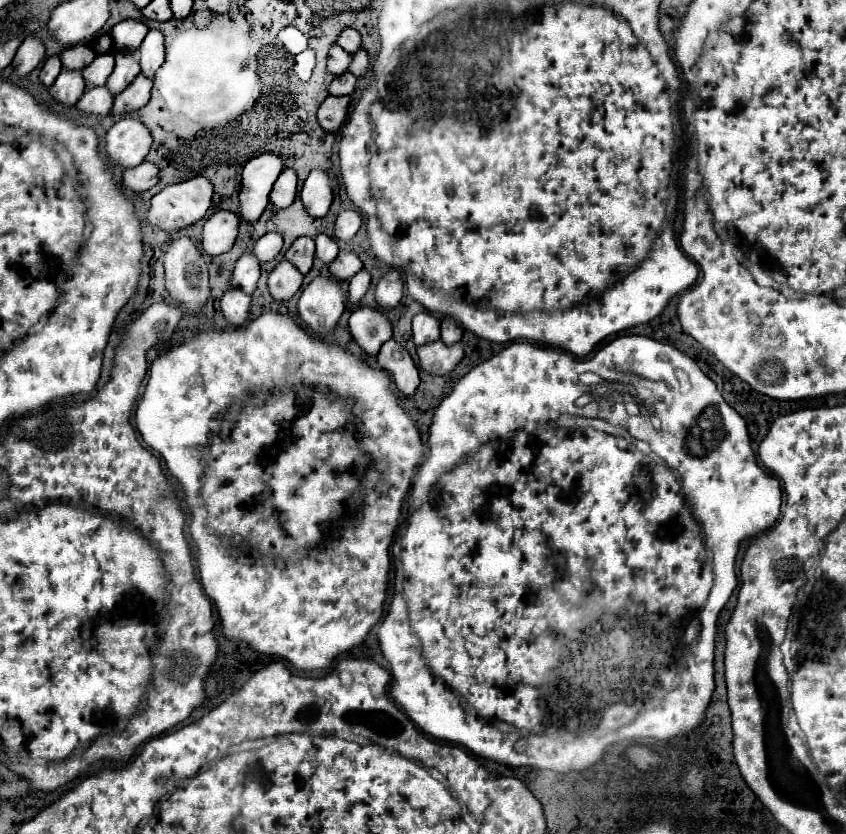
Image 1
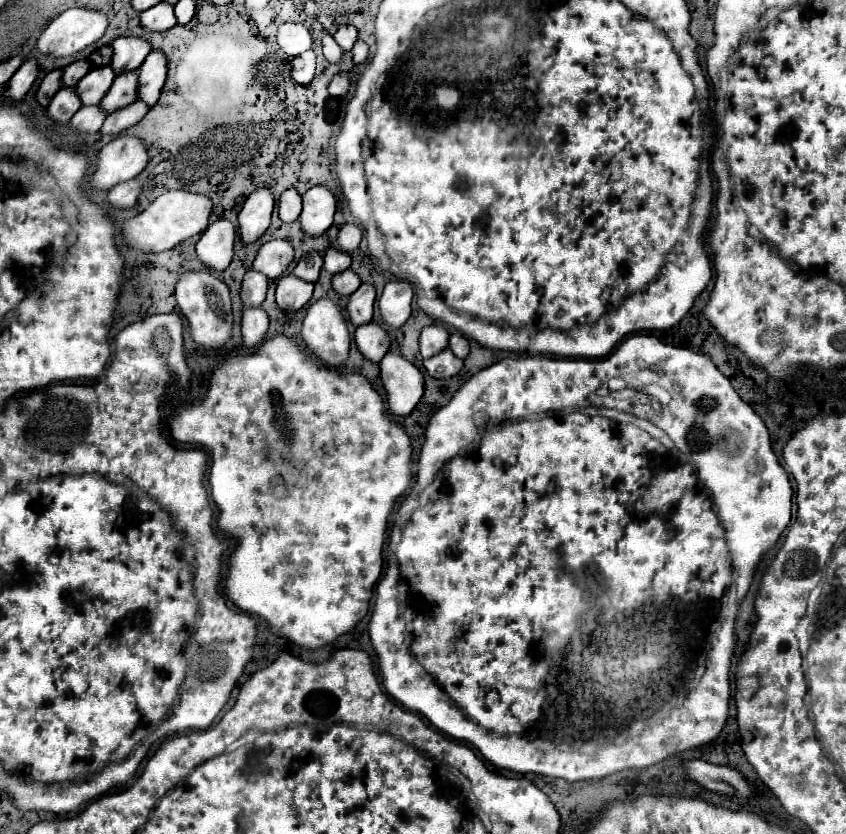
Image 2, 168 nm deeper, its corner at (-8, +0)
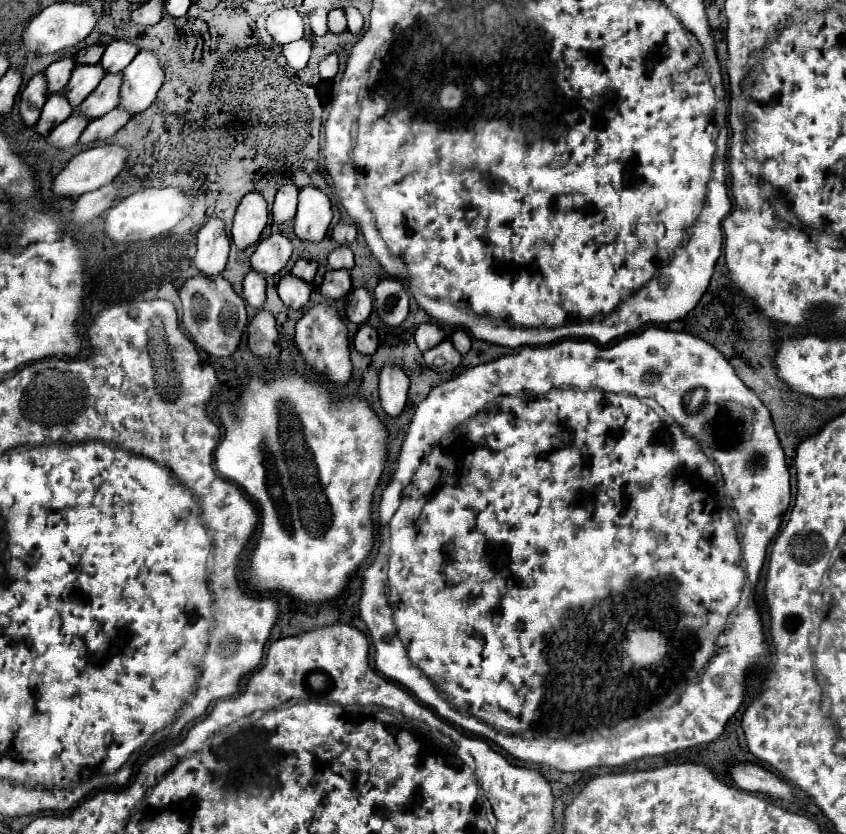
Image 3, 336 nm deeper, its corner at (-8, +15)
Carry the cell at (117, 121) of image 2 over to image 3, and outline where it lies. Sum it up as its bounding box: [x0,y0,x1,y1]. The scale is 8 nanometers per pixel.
[80,108,132,144]

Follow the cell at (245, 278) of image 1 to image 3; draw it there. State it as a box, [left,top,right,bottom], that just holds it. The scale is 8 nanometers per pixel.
[244,270,266,308]

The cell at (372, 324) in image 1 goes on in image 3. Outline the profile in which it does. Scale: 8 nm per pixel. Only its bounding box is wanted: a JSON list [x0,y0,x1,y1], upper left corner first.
[354,322,378,356]

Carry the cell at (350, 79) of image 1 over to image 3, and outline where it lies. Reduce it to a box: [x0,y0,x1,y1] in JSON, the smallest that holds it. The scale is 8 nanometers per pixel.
[320,54,338,80]

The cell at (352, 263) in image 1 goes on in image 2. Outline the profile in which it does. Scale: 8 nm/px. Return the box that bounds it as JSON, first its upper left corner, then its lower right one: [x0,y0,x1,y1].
[332,269,360,295]

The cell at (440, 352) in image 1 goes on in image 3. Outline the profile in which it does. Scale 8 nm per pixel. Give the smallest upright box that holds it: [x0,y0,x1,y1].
[424,338,462,372]

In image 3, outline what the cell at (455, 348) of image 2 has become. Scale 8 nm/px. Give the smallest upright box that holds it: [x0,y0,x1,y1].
[450,328,470,354]

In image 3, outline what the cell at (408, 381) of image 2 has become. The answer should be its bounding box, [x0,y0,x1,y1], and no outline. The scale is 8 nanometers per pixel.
[380,364,410,416]

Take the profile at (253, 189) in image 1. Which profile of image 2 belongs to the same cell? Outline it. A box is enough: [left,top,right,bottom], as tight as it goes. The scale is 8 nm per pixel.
[238,189,274,245]

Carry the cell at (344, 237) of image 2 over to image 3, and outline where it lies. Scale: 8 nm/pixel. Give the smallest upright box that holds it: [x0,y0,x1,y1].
[332,222,358,244]

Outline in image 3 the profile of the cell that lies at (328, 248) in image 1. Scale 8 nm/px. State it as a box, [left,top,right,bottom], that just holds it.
[328,246,354,270]

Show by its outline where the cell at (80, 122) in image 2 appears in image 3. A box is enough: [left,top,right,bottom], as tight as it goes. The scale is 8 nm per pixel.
[48,110,90,148]

